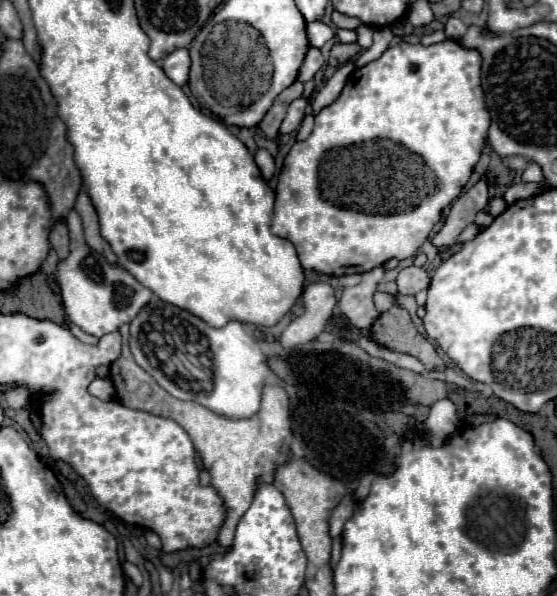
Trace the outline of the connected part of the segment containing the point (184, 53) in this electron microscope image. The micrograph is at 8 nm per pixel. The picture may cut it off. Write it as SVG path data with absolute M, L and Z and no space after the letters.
M176 48L174 52L170 52L164 60L162 60L162 70L166 72L166 76L182 86L188 82L188 70L190 70L190 54L186 48Z

